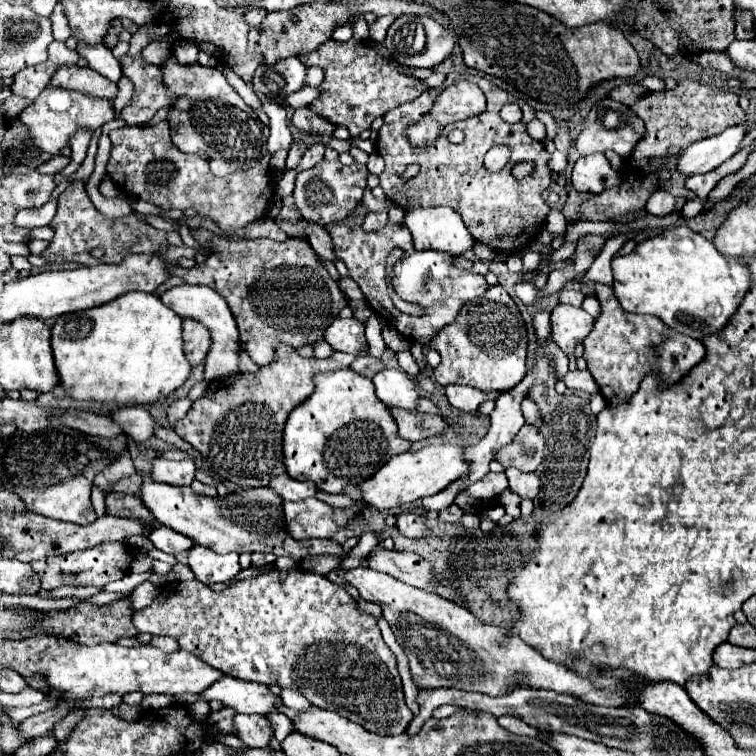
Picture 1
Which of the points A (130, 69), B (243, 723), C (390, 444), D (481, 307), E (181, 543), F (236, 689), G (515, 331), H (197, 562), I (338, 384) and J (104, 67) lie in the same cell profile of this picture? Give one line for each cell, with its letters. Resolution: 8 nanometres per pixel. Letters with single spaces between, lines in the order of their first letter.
A
B
C I
D G
E
F
H
J

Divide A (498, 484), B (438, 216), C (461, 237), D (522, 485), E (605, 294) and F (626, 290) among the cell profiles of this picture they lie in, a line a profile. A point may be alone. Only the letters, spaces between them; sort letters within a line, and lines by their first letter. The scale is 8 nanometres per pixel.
A
B C
D
E
F

